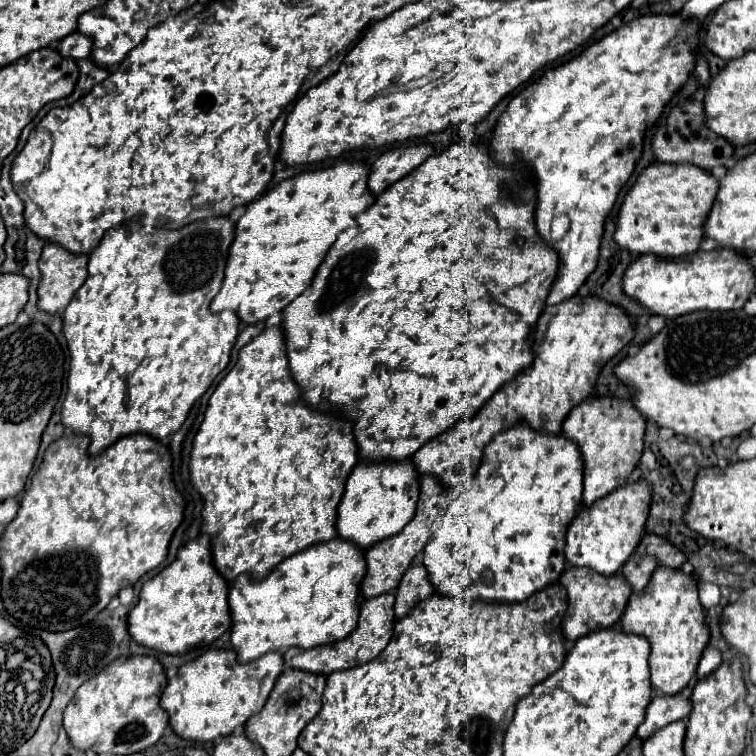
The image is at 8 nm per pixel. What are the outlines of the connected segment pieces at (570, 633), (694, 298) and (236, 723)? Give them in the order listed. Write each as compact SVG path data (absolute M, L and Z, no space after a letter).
M585 567L567 569L561 575L559 583L567 591L567 611L565 611L561 629L563 629L563 637L569 643L573 643L593 631L613 627L617 623L617 619L621 617L621 611L625 609L627 599L631 595L631 587L625 583L625 579L619 573L609 575L609 579L605 579L603 575L593 575L591 571L585 571Z
M733 249L695 251L681 259L641 255L625 271L623 291L665 319L693 311L733 311L741 309L753 293L753 267Z
M205 651L197 659L179 667L161 695L161 707L169 715L169 727L181 739L209 743L231 735L247 719L261 711L275 679L283 671L283 655L265 655L257 663L237 663L233 651Z

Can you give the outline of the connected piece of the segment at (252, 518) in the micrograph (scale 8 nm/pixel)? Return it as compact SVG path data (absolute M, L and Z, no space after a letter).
M267 327L259 337L255 337L249 345L245 345L239 353L239 361L235 363L235 367L219 381L219 385L215 387L209 405L205 409L205 417L203 423L199 425L199 431L193 439L193 449L191 449L191 461L189 461L189 477L191 477L191 485L193 489L201 495L203 499L203 511L201 511L201 535L209 535L211 539L211 557L213 557L213 567L217 569L217 573L221 573L227 581L233 581L237 575L245 573L249 575L251 581L263 581L283 559L295 555L297 551L303 551L311 545L317 543L327 543L331 539L335 539L337 531L335 531L335 521L337 521L337 505L343 497L345 491L345 481L351 475L353 467L357 465L357 443L353 443L353 433L349 423L341 423L339 419L333 419L329 415L311 411L309 407L305 407L299 389L293 381L293 377L289 375L289 365L287 365L287 353L285 353L285 341L283 341L283 333L281 327Z

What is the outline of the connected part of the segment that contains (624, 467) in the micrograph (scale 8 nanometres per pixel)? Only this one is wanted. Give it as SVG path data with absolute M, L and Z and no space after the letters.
M595 399L585 401L567 415L563 423L561 435L569 441L573 441L583 459L583 505L589 507L597 499L605 497L613 489L617 489L621 483L625 483L625 477L631 475L631 471L637 465L637 459L643 451L643 435L645 435L645 419L643 415L633 407L631 401L619 401L619 399Z

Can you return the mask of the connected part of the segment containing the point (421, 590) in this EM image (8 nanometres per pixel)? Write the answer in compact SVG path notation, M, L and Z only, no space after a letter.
M411 565L395 591L395 621L403 619L419 601L427 599L429 595L433 595L433 587L427 579L427 571L423 565Z

